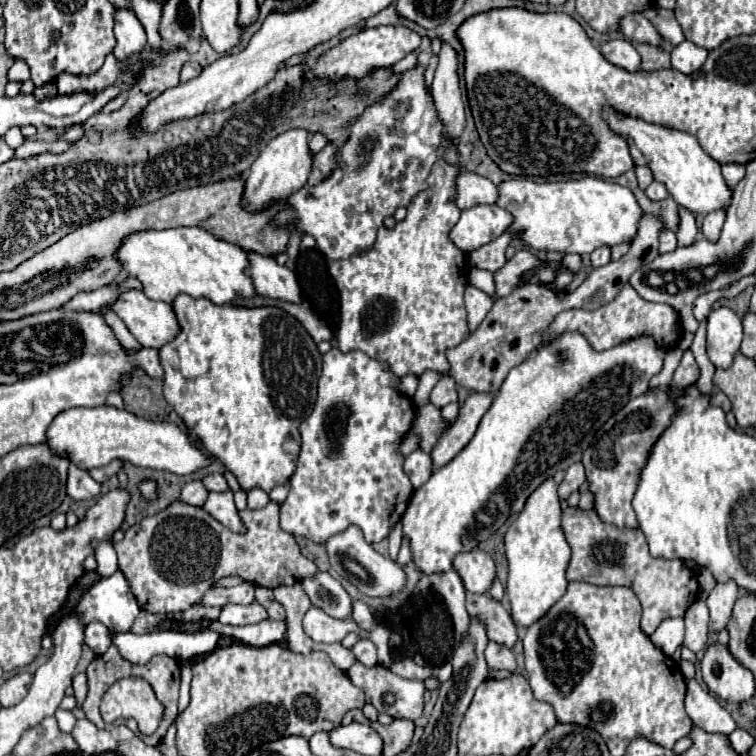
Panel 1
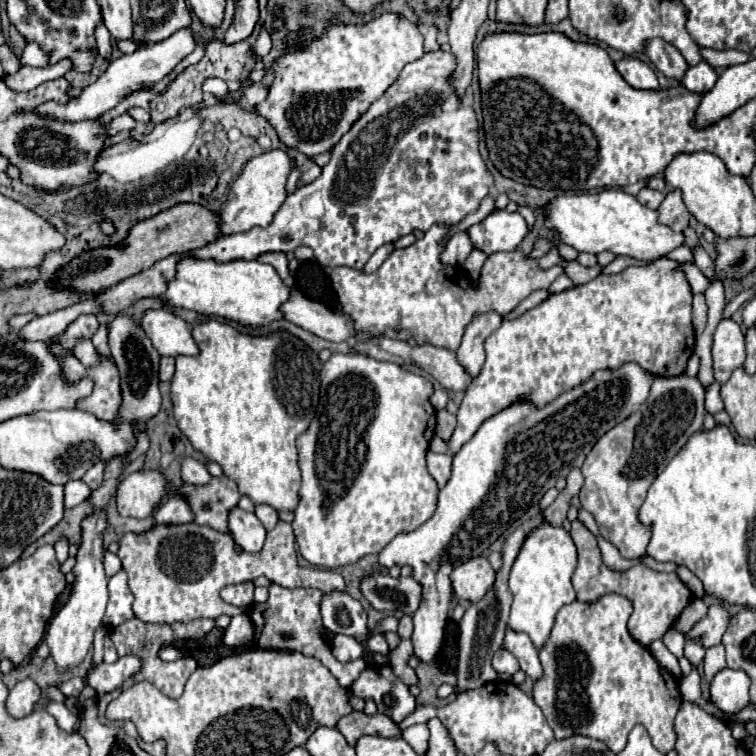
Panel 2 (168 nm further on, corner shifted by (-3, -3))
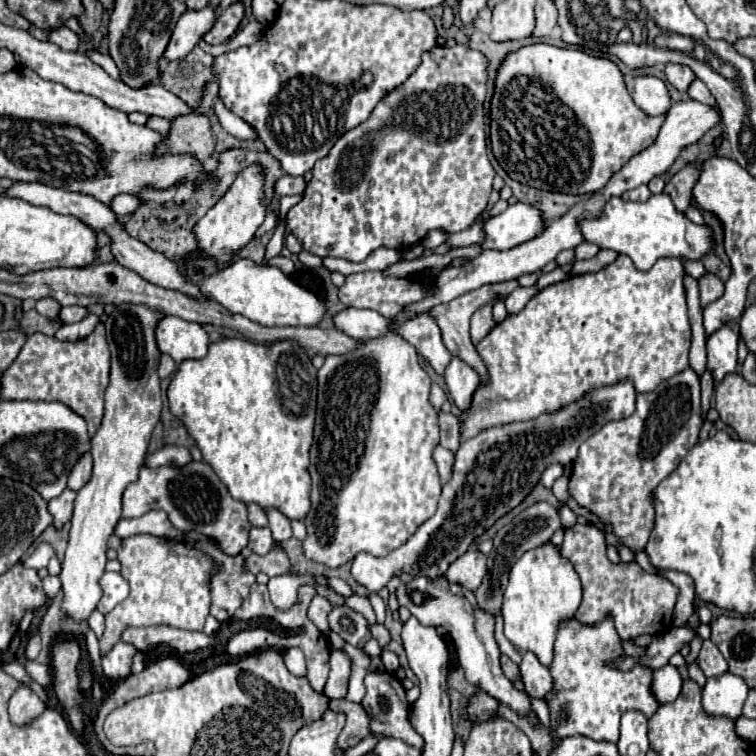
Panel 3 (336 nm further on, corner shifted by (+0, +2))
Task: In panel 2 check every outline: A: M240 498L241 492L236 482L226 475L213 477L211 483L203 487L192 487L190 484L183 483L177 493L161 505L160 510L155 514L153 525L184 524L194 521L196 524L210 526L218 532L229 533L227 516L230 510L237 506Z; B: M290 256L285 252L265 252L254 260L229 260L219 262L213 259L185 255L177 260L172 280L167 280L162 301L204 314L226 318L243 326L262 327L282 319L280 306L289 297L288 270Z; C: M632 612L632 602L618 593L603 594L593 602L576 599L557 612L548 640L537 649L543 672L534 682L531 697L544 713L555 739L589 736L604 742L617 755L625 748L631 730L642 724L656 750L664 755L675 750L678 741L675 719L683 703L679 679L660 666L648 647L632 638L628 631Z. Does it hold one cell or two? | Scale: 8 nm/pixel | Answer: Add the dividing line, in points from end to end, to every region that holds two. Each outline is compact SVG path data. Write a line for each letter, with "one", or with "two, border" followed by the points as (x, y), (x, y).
A: two, border (177, 493), (182, 493), (187, 498), (194, 513), (193, 520)
B: two, border (257, 258), (259, 261), (269, 263), (279, 276), (287, 282)
C: one

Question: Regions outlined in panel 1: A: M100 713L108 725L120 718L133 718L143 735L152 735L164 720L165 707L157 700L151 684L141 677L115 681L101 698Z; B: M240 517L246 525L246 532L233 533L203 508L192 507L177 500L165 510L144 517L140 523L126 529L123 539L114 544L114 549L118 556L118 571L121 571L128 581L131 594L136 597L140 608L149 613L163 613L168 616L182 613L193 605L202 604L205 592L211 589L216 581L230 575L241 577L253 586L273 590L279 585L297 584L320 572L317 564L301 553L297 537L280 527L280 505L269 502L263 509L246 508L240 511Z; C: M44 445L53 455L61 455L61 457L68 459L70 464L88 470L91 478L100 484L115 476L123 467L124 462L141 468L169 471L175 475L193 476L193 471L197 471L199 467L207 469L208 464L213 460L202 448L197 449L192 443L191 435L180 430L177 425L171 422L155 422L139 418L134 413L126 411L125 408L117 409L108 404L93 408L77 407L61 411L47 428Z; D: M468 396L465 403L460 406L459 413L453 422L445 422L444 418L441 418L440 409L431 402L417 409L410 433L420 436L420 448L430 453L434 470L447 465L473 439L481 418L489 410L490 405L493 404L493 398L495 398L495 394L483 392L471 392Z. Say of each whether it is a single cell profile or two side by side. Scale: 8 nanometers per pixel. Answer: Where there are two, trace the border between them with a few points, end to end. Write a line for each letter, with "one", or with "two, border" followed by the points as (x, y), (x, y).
A: one
B: one
C: two, border (123, 462), (120, 459), (113, 459), (88, 470)
D: two, border (450, 422), (440, 437), (430, 452)

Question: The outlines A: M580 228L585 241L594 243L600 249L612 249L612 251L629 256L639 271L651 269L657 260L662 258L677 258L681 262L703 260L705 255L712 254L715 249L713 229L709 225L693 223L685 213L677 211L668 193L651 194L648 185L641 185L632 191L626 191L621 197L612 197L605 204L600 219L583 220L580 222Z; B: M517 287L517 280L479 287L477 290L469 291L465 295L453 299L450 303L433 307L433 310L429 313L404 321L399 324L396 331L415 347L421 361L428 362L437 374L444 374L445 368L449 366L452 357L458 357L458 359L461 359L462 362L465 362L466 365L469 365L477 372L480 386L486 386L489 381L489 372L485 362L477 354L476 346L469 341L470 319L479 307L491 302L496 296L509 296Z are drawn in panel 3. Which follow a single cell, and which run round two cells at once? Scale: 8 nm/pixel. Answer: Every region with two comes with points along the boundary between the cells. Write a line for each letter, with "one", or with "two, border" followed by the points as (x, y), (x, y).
A: two, border (652, 194), (644, 201), (625, 201), (620, 198)
B: two, border (429, 312), (440, 329), (444, 346), (452, 356)

